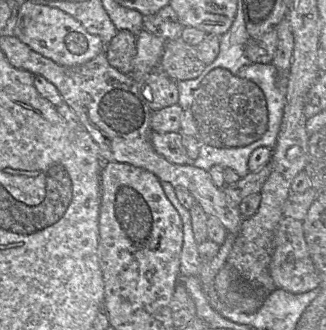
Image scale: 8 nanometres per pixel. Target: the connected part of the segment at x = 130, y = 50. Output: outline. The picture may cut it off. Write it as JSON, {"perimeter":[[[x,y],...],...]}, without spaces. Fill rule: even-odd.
{"perimeter":[[[128,30],[118,31],[105,46],[104,52],[112,67],[123,74],[130,75],[137,52],[136,35]]]}

